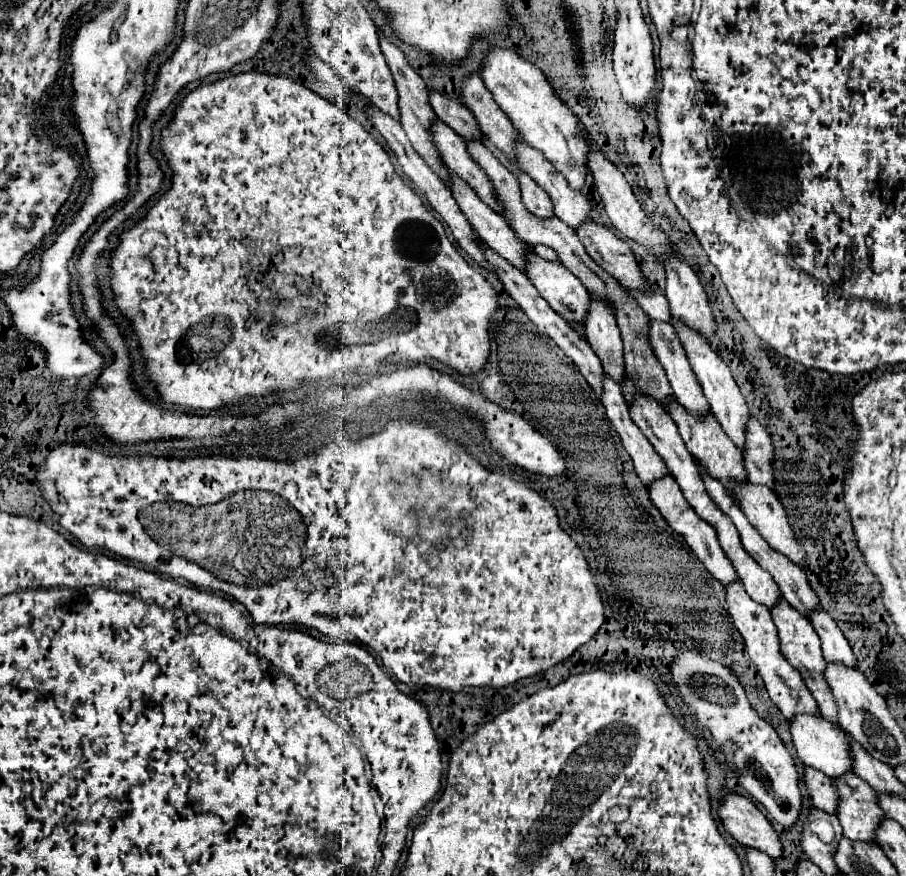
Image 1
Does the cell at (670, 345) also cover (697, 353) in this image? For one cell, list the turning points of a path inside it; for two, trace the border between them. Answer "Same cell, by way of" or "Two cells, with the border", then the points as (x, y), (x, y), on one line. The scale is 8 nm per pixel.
Two cells, with the border (670, 321), (670, 324), (677, 330), (678, 336), (684, 345), (686, 356), (696, 373), (700, 386), (702, 386), (704, 396), (708, 399), (713, 415)

